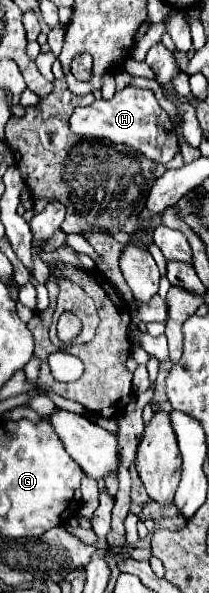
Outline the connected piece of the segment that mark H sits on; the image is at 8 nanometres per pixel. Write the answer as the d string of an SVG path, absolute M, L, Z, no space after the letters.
M125 87L115 93L113 99L99 99L89 107L79 107L71 115L71 131L85 137L103 137L115 143L125 143L137 151L141 151L147 159L167 165L179 153L177 135L167 113L159 107L151 89Z

